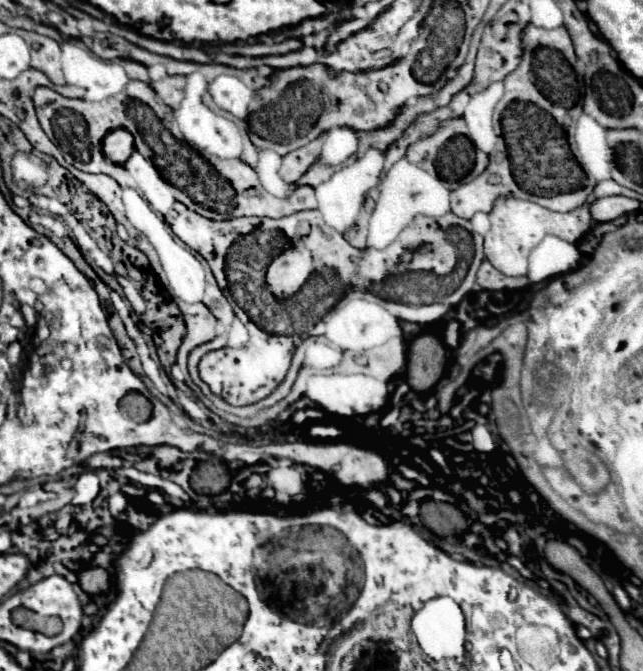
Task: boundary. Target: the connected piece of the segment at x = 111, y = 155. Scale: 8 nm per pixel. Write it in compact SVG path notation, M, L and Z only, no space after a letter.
M113 130L103 138L103 154L115 164L125 164L133 154L133 136L127 130Z

